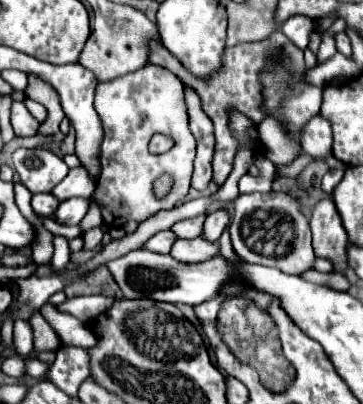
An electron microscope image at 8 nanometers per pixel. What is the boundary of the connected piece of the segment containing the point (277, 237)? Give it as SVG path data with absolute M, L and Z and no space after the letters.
M278 191L240 195L234 201L230 237L234 251L242 261L274 267L288 275L300 275L302 271L312 269L316 257L312 251L312 233L308 217L300 211L300 205L290 199L290 195Z

